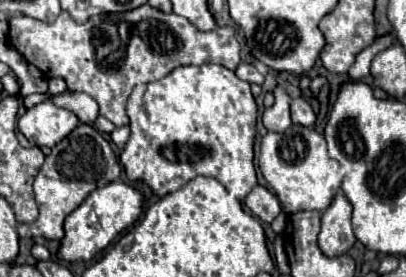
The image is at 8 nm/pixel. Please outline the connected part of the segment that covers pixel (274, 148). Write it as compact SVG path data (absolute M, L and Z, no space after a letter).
M291 124L281 134L263 136L259 166L265 180L279 198L283 214L287 216L301 210L323 212L341 190L341 180L345 176L339 162L329 158L325 138L313 128L305 128L299 124Z

